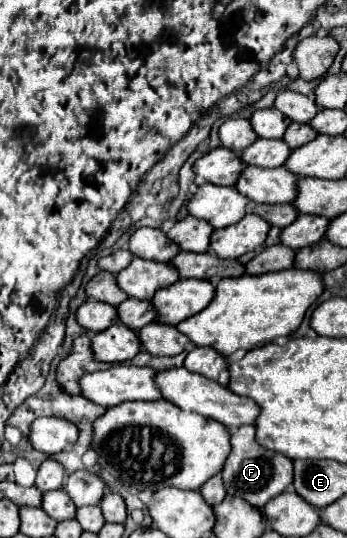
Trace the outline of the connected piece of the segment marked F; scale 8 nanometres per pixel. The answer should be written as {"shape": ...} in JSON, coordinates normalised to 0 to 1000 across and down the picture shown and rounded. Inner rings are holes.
{"shape":[[[700,790],[671,801],[666,809],[671,838],[643,868],[643,894],[654,905],[654,916],[689,920],[695,928],[718,931],[735,942],[758,942],[775,928],[816,916],[839,901],[844,883],[844,857],[821,846],[804,846],[798,838],[758,838],[746,823],[735,823],[735,794]]]}

